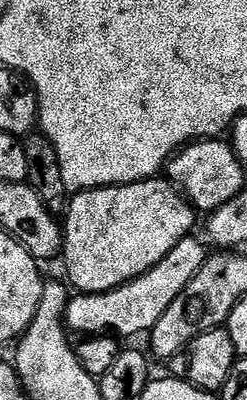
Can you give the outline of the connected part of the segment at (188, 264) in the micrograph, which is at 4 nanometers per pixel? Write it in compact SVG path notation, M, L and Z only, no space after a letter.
M195 237L184 239L160 263L153 265L153 269L149 269L129 283L124 283L121 287L115 287L100 295L76 294L67 305L65 322L68 328L72 332L80 331L80 336L83 337L108 333L115 337L124 337L123 335L139 335L142 331L143 334L151 332L157 321L161 321L165 309L169 309L169 305L173 305L173 301L181 297L189 281L197 277L197 273L207 262L208 248L200 243Z

